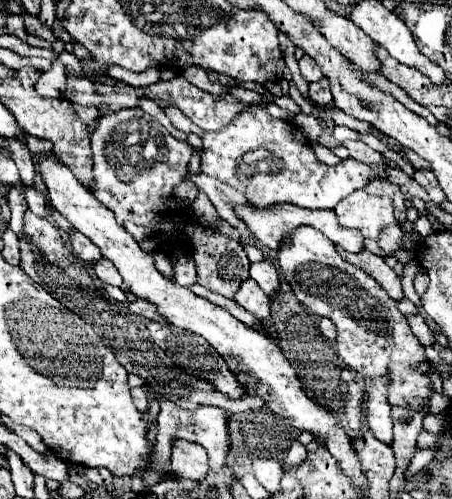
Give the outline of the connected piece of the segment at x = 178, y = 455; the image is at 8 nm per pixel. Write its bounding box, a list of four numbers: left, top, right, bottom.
[171,440,210,480]

